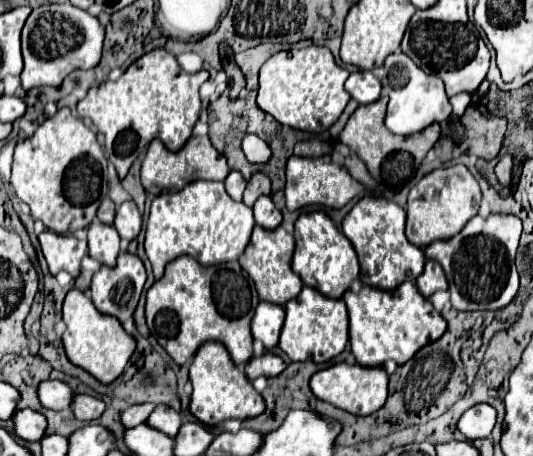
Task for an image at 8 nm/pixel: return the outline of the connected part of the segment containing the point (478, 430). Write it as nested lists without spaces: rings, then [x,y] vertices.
[[[475,404],[469,410],[463,412],[463,416],[457,420],[457,430],[467,440],[487,438],[495,426],[495,408],[489,404]]]

